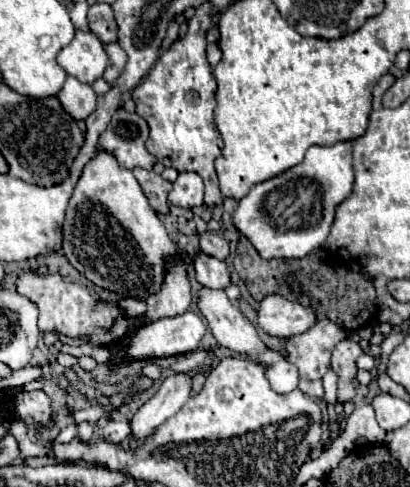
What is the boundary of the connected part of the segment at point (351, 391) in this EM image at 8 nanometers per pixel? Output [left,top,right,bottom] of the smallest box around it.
[331,338,363,402]

